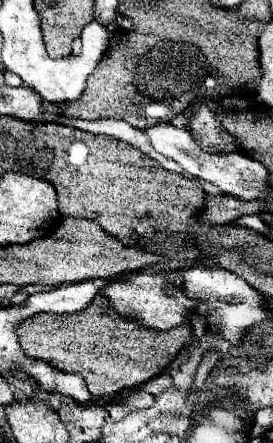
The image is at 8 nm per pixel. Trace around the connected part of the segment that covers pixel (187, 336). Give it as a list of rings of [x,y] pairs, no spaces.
[[[100,294],[84,312],[36,314],[26,318],[16,332],[26,356],[44,360],[62,372],[82,376],[94,400],[156,378],[170,366],[180,350],[186,350],[196,340],[190,322],[168,332],[154,332],[152,328],[136,324],[136,320],[126,320],[112,312],[112,306],[104,302]]]

